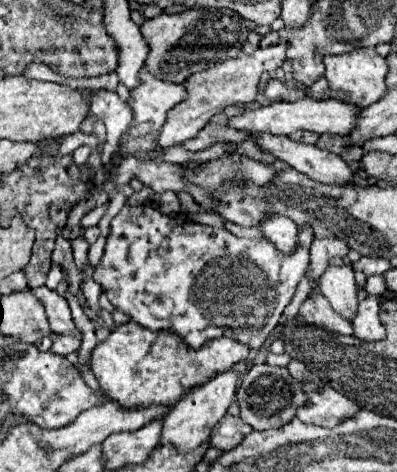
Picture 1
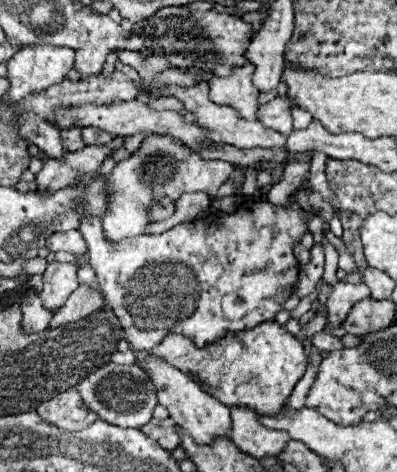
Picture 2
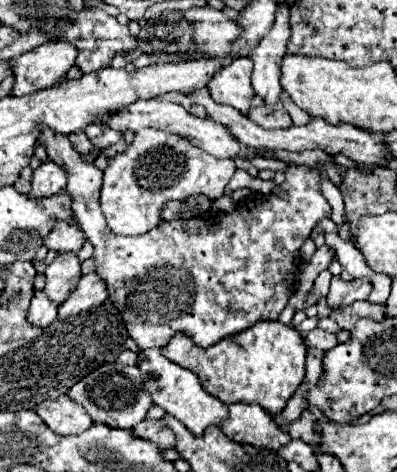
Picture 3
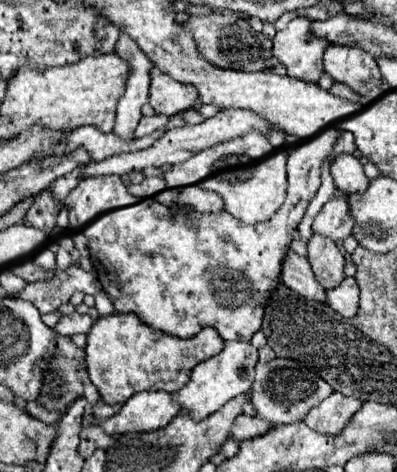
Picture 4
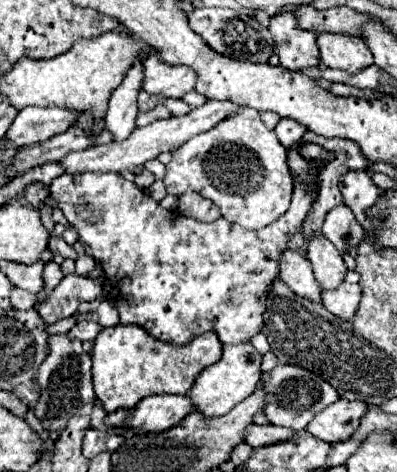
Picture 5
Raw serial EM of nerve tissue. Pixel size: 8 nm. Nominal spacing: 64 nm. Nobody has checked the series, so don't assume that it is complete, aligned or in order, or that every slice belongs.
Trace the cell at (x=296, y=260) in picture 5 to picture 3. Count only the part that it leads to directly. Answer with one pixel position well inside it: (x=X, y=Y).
(x=91, y=290)

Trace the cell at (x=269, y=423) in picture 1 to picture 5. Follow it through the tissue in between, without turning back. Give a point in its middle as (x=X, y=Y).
(x=296, y=396)

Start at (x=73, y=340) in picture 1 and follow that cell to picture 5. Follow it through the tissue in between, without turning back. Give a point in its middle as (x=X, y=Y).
(x=86, y=330)

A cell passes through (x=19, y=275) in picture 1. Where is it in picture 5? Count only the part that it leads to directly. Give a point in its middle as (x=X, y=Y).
(x=22, y=300)

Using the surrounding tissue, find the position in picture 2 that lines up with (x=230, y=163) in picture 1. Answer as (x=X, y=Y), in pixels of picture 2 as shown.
(x=166, y=163)

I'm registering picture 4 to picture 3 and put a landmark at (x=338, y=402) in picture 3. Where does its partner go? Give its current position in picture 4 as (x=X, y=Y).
(x=52, y=391)

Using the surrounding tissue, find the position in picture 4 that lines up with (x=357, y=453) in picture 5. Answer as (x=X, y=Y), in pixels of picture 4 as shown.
(x=355, y=449)

